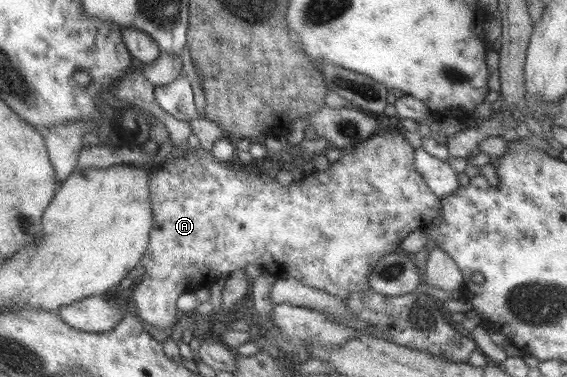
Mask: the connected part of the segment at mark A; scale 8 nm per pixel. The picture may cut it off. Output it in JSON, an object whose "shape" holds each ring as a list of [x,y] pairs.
{"shape":[[[392,130],[384,134],[368,137],[366,140],[359,142],[352,149],[345,149],[341,153],[341,159],[335,163],[329,164],[329,168],[325,171],[313,171],[309,175],[304,175],[297,182],[292,182],[283,187],[268,176],[267,172],[247,167],[246,172],[241,172],[236,163],[223,163],[215,160],[210,152],[203,151],[201,148],[189,149],[185,148],[181,158],[166,158],[163,169],[154,168],[150,172],[147,180],[147,193],[150,198],[152,225],[149,233],[147,247],[143,251],[139,266],[145,268],[145,273],[136,280],[135,287],[132,289],[133,304],[135,304],[135,312],[138,318],[147,322],[151,328],[157,330],[172,329],[178,321],[180,312],[176,307],[177,297],[187,290],[196,290],[206,288],[220,276],[220,274],[229,274],[231,271],[236,271],[243,268],[245,264],[259,264],[260,270],[265,270],[272,274],[275,279],[294,278],[302,285],[312,286],[313,289],[319,289],[338,299],[346,302],[349,293],[369,289],[367,277],[371,267],[379,261],[383,256],[399,250],[401,240],[411,231],[424,229],[437,220],[440,212],[440,201],[438,196],[431,193],[427,188],[423,178],[417,173],[414,166],[414,154],[409,142]]]}

